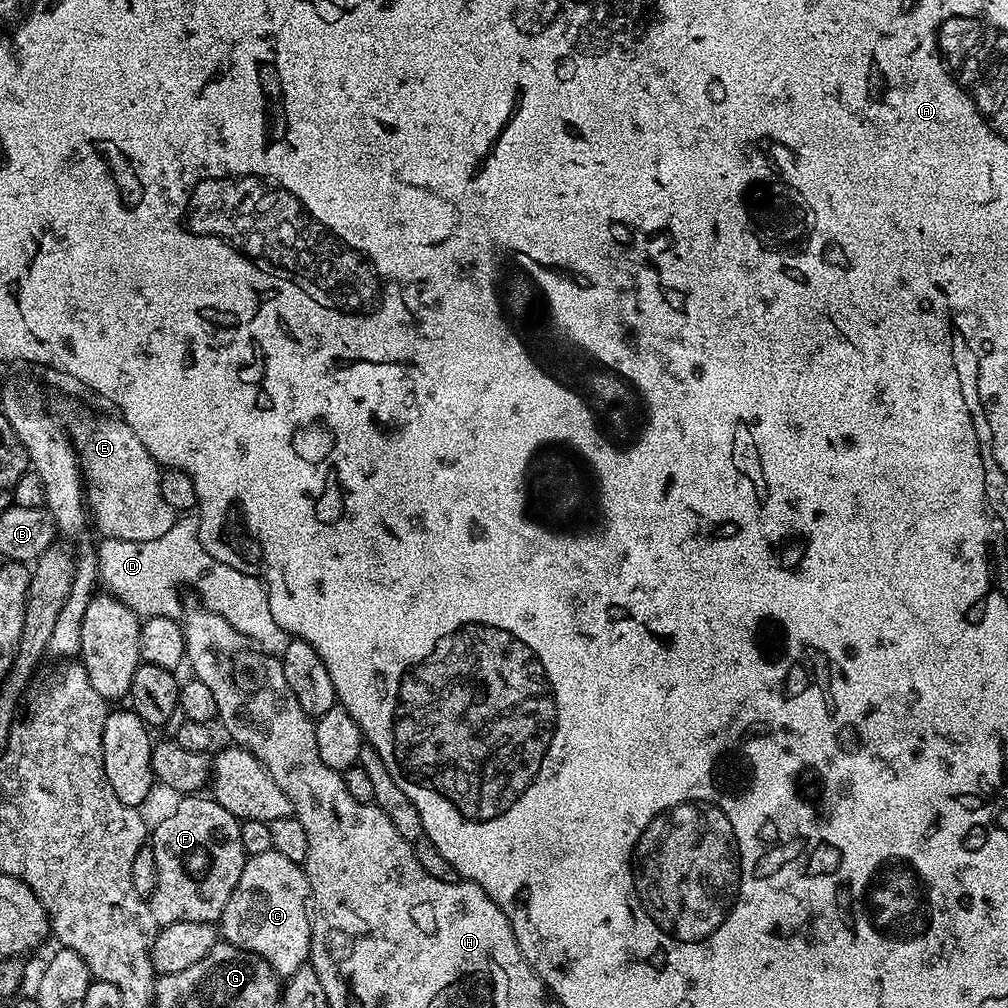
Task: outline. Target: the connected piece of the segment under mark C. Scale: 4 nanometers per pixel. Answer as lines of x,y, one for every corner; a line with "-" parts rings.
275,850
247,857
242,878
238,878
238,886
234,886
234,894
230,894
230,902
226,902
226,910
222,910
220,915
218,932
227,943
264,959
275,970
277,977
287,978
305,967
312,946
312,921
308,875
303,867
290,862
290,858

